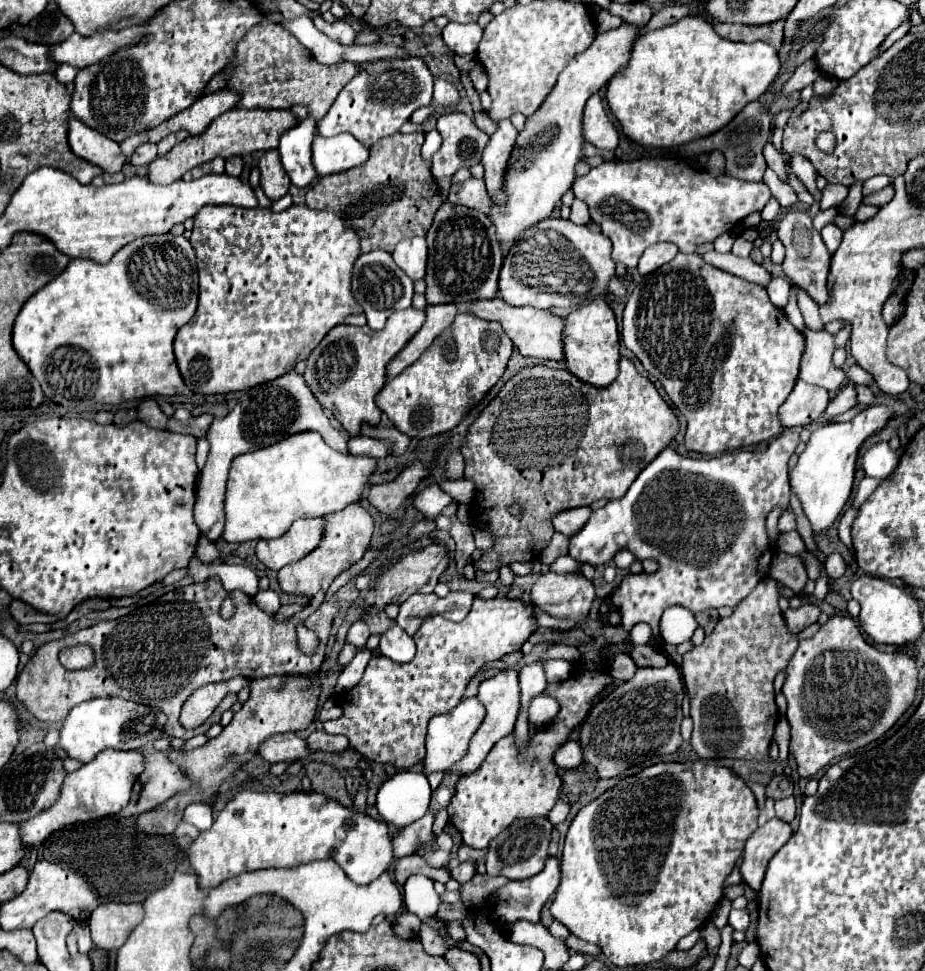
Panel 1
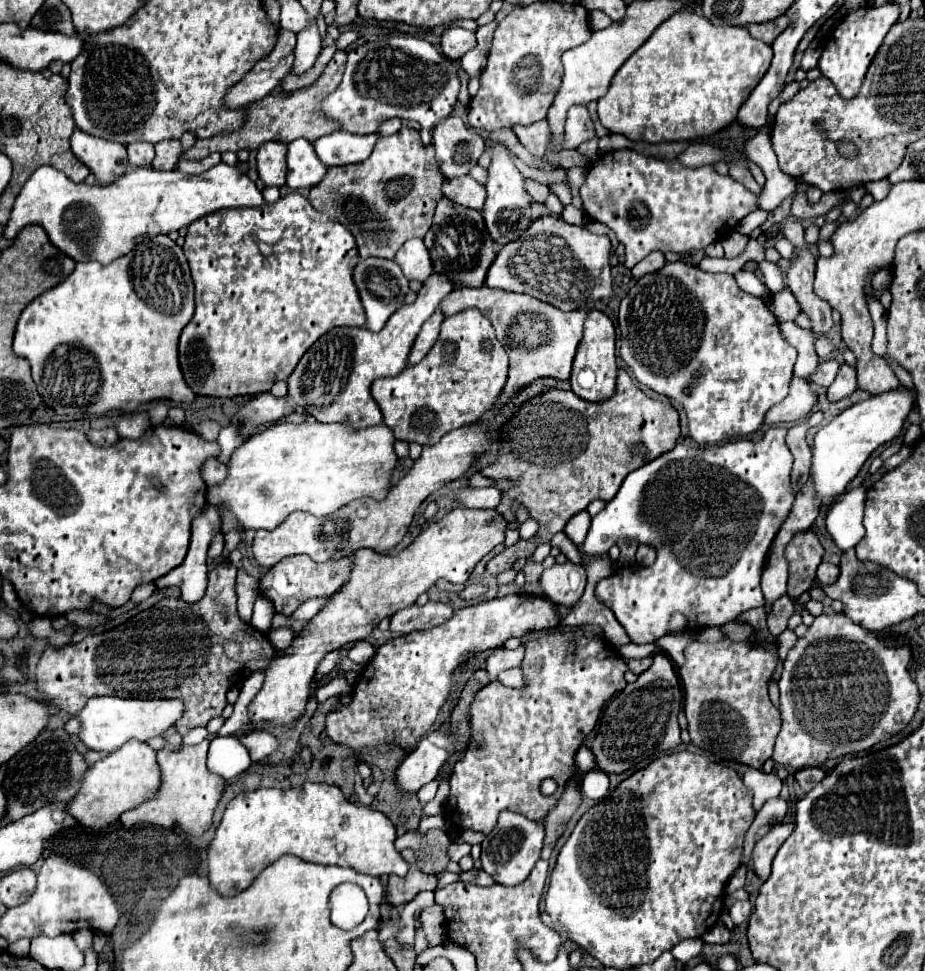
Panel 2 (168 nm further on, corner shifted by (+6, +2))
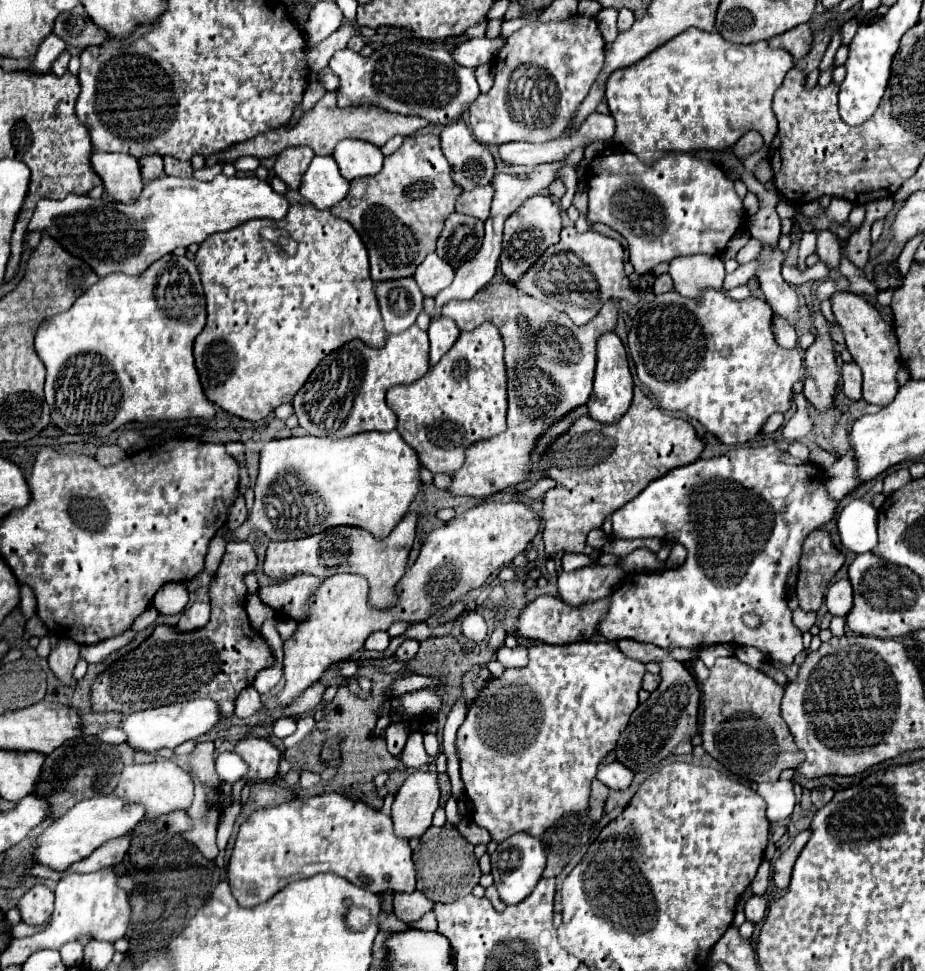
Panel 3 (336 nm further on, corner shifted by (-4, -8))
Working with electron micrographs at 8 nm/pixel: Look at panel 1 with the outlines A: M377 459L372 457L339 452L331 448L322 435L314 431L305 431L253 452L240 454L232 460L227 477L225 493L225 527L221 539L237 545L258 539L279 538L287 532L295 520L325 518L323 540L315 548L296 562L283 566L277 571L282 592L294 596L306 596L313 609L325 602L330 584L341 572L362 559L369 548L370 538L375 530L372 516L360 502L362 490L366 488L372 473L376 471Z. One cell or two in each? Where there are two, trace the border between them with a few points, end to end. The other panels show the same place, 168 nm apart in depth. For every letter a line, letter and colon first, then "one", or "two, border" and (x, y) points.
A: two, border (359, 501), (350, 503), (342, 509), (328, 513), (323, 517)

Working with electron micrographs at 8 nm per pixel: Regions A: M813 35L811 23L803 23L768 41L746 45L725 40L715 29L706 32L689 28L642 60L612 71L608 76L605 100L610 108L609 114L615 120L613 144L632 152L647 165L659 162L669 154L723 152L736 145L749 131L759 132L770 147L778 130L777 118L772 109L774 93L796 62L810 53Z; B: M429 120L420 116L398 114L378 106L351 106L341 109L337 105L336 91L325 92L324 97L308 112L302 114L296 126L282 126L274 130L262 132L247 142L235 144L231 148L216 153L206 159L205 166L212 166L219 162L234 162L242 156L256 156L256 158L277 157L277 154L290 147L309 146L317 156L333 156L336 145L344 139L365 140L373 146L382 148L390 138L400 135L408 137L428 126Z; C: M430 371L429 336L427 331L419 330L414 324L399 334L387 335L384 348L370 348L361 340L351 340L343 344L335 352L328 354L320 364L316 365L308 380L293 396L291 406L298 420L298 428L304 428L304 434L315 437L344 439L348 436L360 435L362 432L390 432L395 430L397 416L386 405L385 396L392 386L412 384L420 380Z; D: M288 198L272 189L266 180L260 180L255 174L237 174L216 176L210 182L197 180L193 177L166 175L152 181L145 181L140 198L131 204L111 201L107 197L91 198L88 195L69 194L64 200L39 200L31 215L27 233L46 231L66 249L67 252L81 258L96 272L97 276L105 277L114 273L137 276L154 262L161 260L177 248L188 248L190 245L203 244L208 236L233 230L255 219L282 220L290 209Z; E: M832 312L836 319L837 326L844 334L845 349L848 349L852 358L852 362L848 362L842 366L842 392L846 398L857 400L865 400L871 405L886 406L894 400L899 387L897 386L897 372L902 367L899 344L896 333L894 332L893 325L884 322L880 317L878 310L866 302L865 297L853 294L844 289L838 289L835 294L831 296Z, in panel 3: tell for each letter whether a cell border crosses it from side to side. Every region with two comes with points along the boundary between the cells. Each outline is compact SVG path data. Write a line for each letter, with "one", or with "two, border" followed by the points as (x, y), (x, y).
A: two, border (767, 41), (771, 47), (785, 49), (796, 61)
B: one
C: one
D: one
E: two, border (853, 360), (862, 374), (862, 398)

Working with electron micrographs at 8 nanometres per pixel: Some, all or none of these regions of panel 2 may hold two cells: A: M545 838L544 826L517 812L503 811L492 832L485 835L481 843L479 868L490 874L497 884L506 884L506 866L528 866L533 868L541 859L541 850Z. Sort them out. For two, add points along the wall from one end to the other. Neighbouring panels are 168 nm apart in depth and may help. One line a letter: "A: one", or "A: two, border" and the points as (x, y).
A: one

